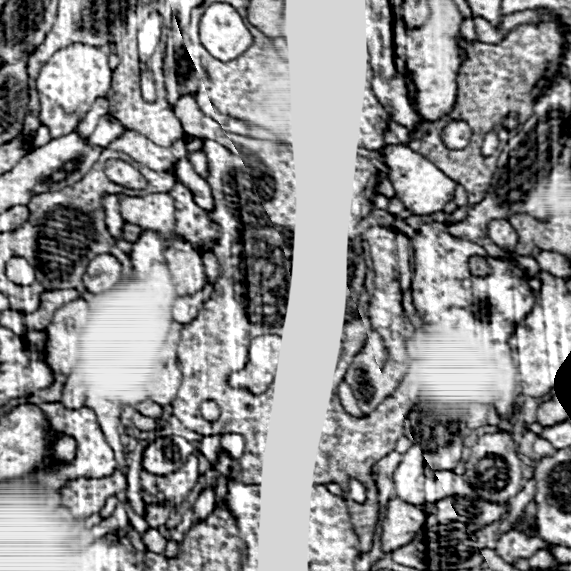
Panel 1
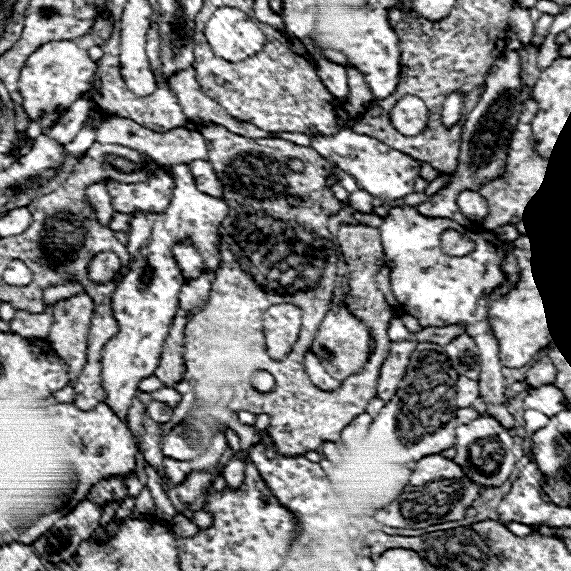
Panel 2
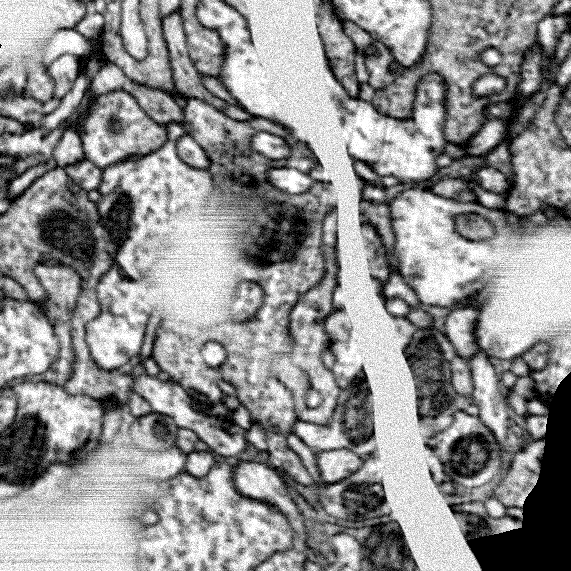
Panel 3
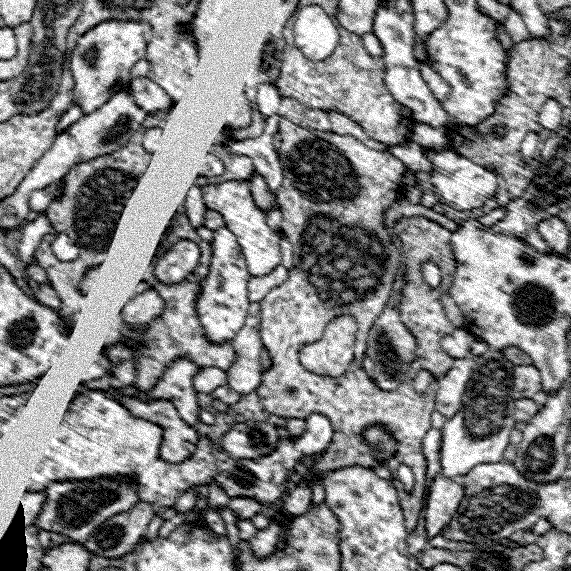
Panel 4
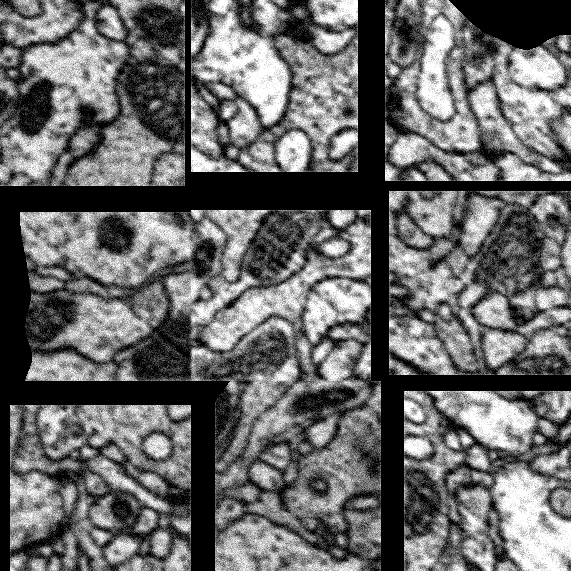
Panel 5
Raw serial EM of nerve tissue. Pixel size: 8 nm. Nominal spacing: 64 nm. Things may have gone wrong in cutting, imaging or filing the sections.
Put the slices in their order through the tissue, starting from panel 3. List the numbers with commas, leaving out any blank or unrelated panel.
3, 5, 2, 1, 4

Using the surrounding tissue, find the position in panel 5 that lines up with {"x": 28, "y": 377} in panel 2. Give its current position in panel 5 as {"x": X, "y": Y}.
{"x": 158, "y": 242}

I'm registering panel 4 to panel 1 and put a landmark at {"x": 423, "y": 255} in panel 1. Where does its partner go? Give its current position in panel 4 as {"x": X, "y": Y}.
{"x": 464, "y": 251}

